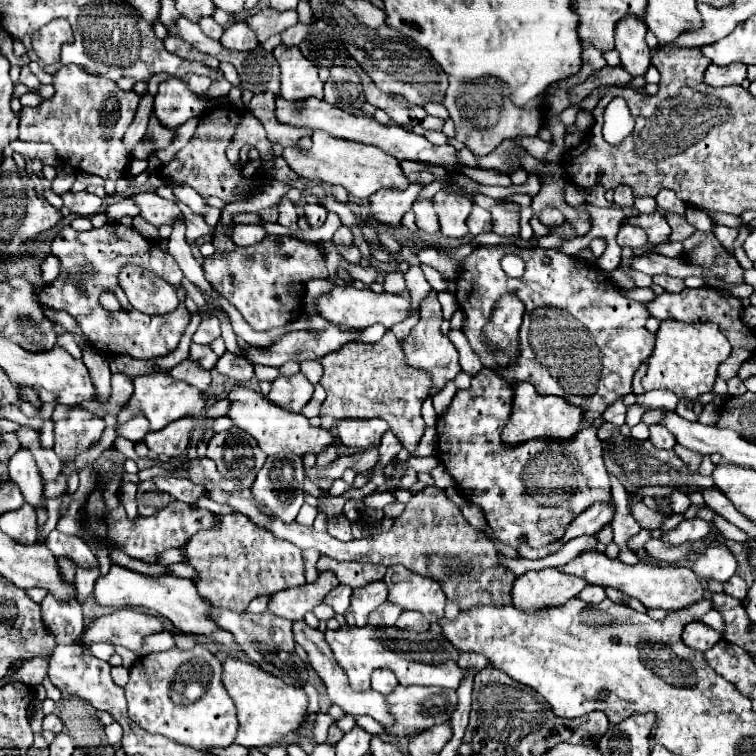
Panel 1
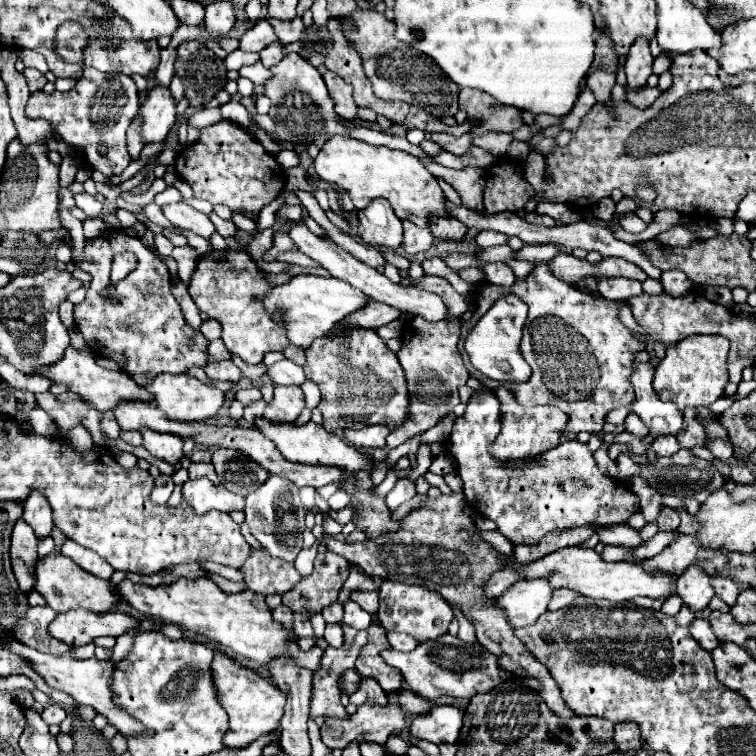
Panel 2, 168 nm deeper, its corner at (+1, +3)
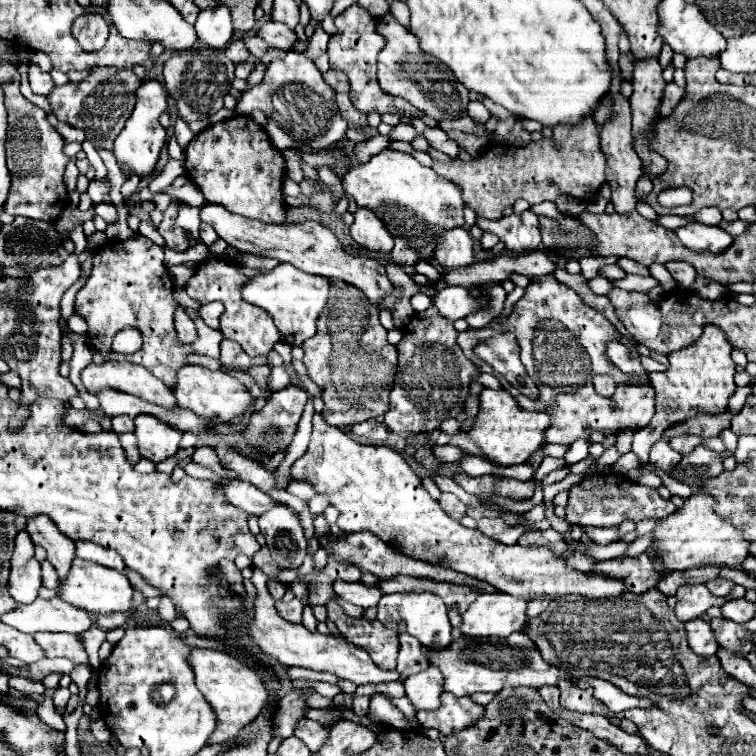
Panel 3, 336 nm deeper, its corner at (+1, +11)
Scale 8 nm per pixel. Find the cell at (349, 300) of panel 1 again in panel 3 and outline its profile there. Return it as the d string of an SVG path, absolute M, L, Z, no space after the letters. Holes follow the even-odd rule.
M280 263L276 269L268 273L260 273L254 279L250 279L242 287L242 299L268 311L282 335L282 341L294 347L294 345L302 345L306 339L314 335L314 323L326 305L328 291L330 291L330 279L304 273L288 263Z

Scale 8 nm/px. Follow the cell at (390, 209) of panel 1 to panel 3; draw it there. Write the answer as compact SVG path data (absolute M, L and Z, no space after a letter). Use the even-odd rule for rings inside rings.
M358 209L354 213L350 235L358 243L358 247L368 249L368 251L390 253L394 247L394 239L386 231L386 225L370 209Z

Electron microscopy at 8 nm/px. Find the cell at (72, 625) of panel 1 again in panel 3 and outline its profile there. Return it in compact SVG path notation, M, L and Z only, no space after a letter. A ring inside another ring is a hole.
M36 633L34 639L42 647L46 657L66 657L74 665L88 665L88 655L86 655L80 639L76 639L76 635Z

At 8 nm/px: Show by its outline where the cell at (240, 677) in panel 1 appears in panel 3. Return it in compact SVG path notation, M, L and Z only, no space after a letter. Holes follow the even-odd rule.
M192 649L188 655L188 665L194 671L198 691L204 695L204 699L216 713L216 729L210 735L208 743L228 743L232 737L238 735L240 729L244 729L244 725L248 725L260 715L260 709L264 707L264 701L268 697L264 683L260 681L258 673L248 669L242 661L218 649Z

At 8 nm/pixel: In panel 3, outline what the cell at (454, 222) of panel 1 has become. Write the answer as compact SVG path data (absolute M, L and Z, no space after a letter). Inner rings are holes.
M464 227L442 233L442 239L444 239L442 245L434 251L434 257L442 267L456 269L456 267L468 267L474 263L472 237Z

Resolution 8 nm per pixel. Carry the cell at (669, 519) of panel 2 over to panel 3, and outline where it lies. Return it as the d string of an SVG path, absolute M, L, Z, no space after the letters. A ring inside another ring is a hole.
M647 534L646 537L638 537L632 545L630 545L630 549L628 551L624 551L624 555L622 557L638 557L638 555L642 555L644 553L644 549L649 547L652 544L652 538L650 534Z

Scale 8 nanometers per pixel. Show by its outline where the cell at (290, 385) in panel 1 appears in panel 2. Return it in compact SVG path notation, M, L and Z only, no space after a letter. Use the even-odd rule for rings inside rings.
M276 385L272 401L264 409L264 417L268 417L268 421L292 423L298 419L304 405L304 393L298 385Z

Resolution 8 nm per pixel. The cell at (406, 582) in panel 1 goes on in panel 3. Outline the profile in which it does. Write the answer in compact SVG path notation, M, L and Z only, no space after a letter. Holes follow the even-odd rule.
M394 593L382 595L378 603L378 621L398 633L408 633L426 649L446 649L452 643L452 625L448 621L448 607L432 593Z

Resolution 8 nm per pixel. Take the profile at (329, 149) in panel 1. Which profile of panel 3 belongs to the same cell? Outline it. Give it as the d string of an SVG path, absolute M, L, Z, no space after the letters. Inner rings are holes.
M384 149L382 153L378 153L376 157L372 157L370 163L354 167L342 179L342 183L344 183L344 191L356 199L358 207L372 209L376 213L376 217L380 217L384 221L384 225L388 227L388 231L390 231L392 237L404 239L409 248L417 251L424 249L424 247L436 249L444 231L454 229L454 227L464 227L464 207L466 205L464 205L464 199L462 199L462 189L456 183L452 183L450 179L436 175L430 167L420 165L408 153L386 151Z

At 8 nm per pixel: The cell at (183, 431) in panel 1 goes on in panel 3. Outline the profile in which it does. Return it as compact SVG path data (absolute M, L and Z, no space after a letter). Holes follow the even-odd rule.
M144 413L134 419L134 425L136 425L134 435L138 439L136 445L142 459L160 463L178 453L182 431L156 419L154 415L144 415Z

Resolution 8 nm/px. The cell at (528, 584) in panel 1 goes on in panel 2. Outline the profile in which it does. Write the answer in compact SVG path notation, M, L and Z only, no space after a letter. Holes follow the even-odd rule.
M544 577L522 579L502 593L500 605L504 605L508 613L508 621L516 629L516 627L532 625L542 613L546 613L552 593L554 589Z

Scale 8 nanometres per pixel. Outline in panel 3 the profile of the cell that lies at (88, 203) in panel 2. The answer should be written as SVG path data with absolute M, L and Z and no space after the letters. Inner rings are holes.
M100 203L100 205L96 205L96 215L100 215L108 225L112 225L112 223L116 223L118 221L118 211L116 211L116 207L112 205L112 203Z

